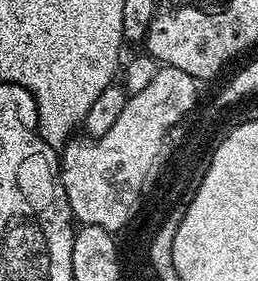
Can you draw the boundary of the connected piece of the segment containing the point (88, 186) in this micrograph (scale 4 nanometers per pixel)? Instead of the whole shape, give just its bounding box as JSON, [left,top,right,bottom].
[59,67,195,234]

